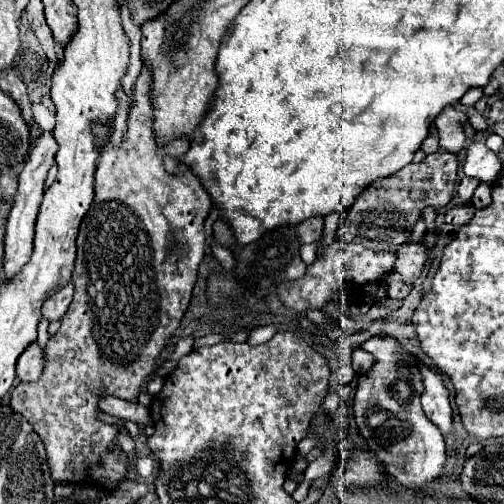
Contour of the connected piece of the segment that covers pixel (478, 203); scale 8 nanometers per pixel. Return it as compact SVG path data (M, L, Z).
M481 182L473 194L473 208L481 210L481 208L487 208L489 204L491 204L491 184Z

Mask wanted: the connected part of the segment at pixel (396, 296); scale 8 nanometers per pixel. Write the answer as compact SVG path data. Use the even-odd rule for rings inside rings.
M391 272L387 276L387 280L389 280L389 298L393 298L393 300L405 300L407 294L411 292L411 286L405 286L401 282L401 276L397 272Z

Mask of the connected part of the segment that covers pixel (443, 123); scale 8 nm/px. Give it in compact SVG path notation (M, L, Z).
M445 108L437 120L435 120L435 126L439 130L439 144L441 144L441 150L447 150L447 152L461 152L463 146L465 146L465 132L463 132L463 126L467 122L467 114L461 112L461 110L455 110L455 108Z

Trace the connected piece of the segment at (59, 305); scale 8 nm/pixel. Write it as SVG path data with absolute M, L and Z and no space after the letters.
M69 282L65 288L55 292L55 296L51 296L51 300L47 300L43 304L43 318L47 318L49 322L61 320L65 316L65 312L69 310L71 300L73 300L73 284Z

